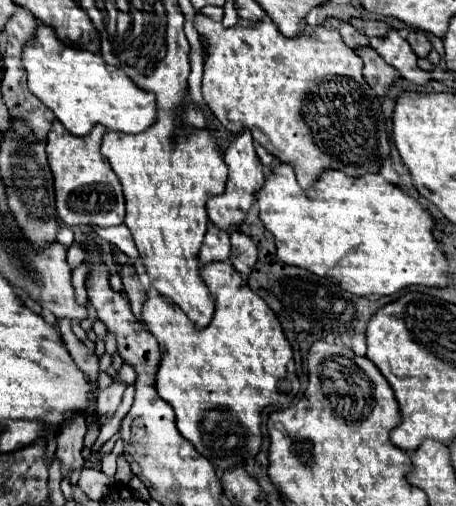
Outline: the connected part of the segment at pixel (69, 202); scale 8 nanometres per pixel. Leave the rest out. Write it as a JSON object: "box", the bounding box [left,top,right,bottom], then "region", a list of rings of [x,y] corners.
{"box":[47,121,125,227],"region":[[[53,121],[47,141],[47,159],[53,171],[53,187],[55,187],[55,207],[57,217],[65,221],[65,225],[99,225],[105,227],[105,215],[125,215],[125,199],[123,189],[113,173],[109,161],[101,155],[101,139],[105,135],[105,127],[97,125],[85,137],[71,135],[59,121]]]}

